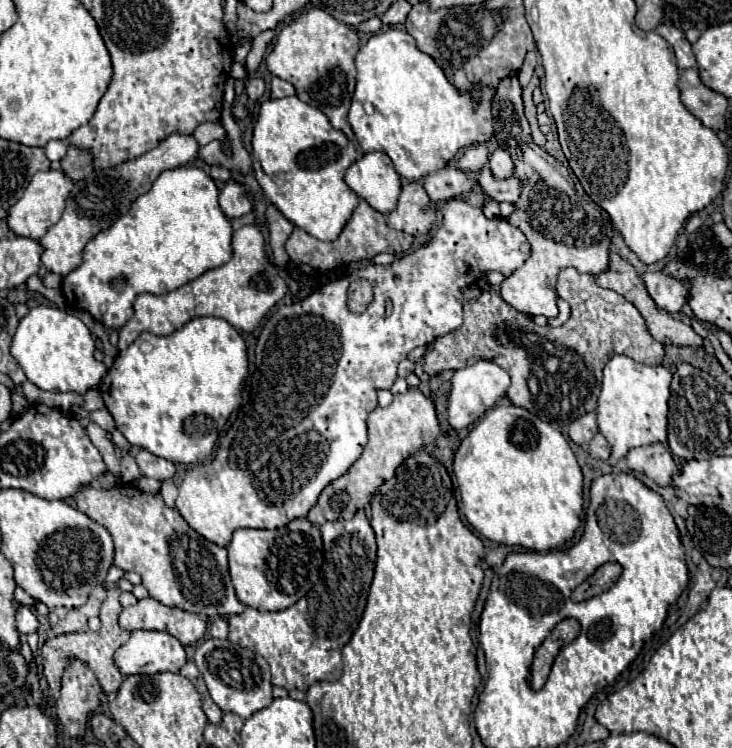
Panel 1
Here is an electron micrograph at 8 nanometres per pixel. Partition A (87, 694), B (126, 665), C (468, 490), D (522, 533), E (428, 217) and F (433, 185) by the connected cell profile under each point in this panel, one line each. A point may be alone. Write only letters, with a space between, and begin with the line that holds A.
A
B
C D
E
F

